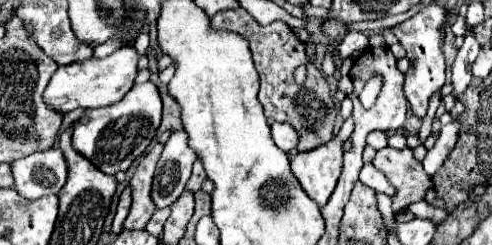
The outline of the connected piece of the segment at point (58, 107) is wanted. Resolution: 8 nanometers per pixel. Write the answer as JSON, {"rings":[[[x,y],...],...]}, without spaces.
{"rings":[[[132,45],[120,47],[116,53],[104,57],[104,59],[88,59],[70,63],[64,67],[58,67],[52,79],[48,81],[48,87],[44,91],[44,103],[48,103],[50,109],[58,113],[70,113],[74,109],[90,109],[90,107],[106,107],[116,101],[120,101],[136,79],[136,65],[138,65],[138,53]]]}

